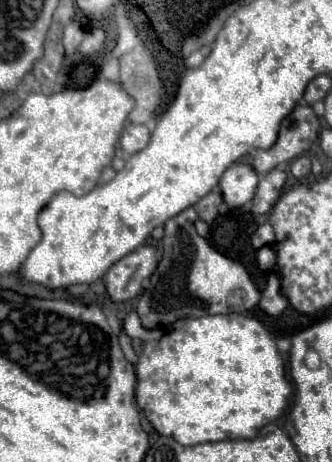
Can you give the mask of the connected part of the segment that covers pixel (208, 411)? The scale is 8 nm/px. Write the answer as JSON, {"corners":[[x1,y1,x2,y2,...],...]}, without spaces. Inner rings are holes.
{"corners":[[238,313,182,319,170,327,144,331,144,349,136,365,136,403,152,427,182,445,198,445,224,439,252,439,264,425,272,423,288,406,294,388,284,377,284,361,268,329]]}

